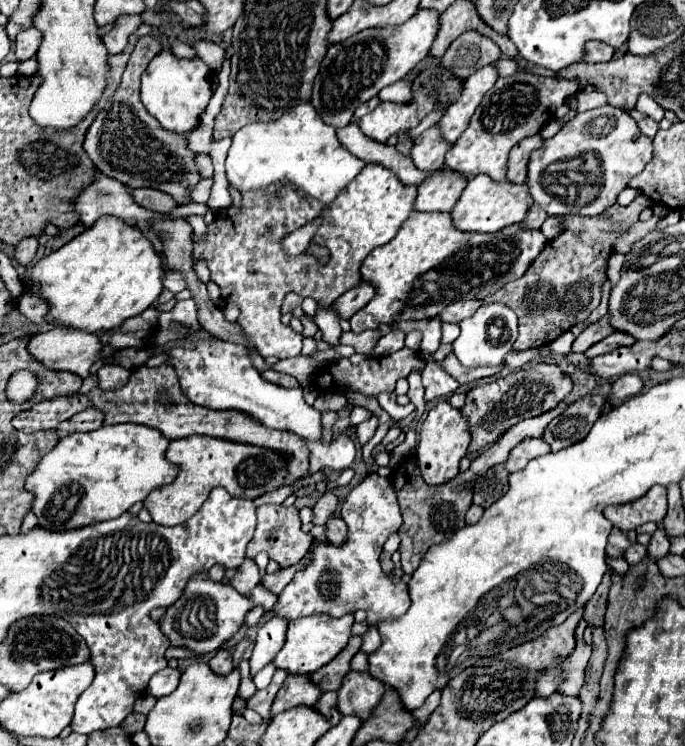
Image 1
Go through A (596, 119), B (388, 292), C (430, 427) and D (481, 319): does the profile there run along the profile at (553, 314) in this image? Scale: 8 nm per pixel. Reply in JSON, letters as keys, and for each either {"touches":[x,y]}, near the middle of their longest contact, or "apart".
{"A":{"touches":[596,214]},"B":{"touches":[520,276]},"C":"apart","D":{"touches":[513,312]}}

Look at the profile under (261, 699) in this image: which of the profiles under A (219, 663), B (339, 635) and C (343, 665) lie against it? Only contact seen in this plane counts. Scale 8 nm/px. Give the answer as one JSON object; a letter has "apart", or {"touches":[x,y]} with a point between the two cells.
{"A":"apart","B":{"touches":[284,671]},"C":"apart"}

